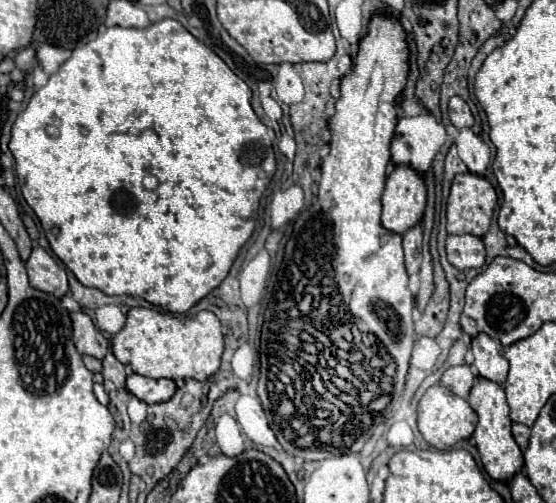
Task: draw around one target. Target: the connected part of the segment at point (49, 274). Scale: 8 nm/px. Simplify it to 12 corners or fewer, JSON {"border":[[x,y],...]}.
{"border":[[41,246],[25,266],[33,288],[61,298],[65,268]]}

